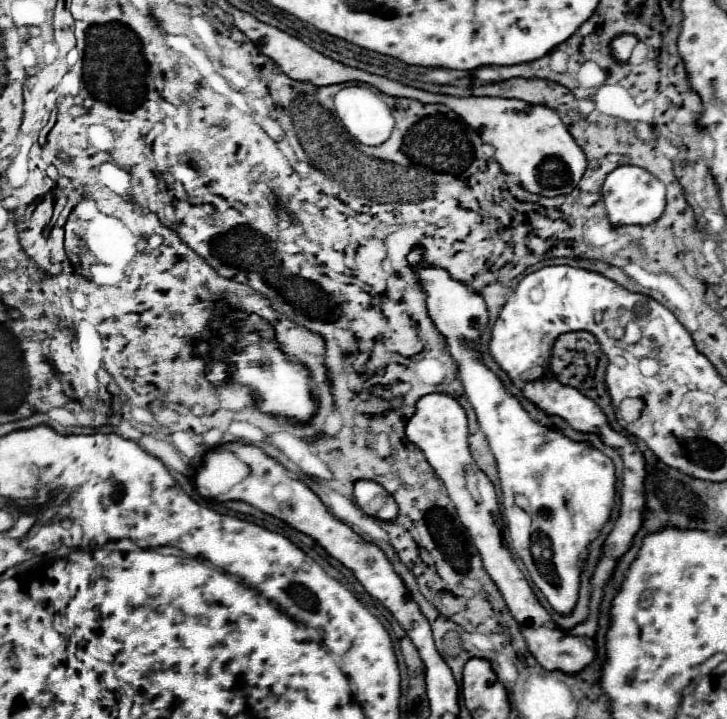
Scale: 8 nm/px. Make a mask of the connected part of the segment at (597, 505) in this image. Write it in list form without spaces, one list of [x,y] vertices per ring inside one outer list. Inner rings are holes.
[[[420,268],[418,280],[428,294],[428,312],[448,340],[466,396],[498,462],[504,498],[502,518],[510,530],[512,546],[552,608],[560,614],[570,614],[578,600],[580,568],[584,566],[588,544],[598,536],[614,506],[614,464],[586,442],[572,442],[560,432],[534,422],[520,402],[504,390],[496,374],[480,362],[480,354],[470,344],[488,324],[488,310],[480,294],[470,292],[462,282],[452,280],[438,268]],[[518,498],[526,500],[524,506],[520,506]]]

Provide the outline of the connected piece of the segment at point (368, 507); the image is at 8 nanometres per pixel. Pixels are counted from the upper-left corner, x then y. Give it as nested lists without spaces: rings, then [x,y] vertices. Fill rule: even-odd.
[[[360,480],[354,484],[354,498],[358,500],[358,506],[380,520],[394,520],[398,506],[394,498],[376,482]]]

